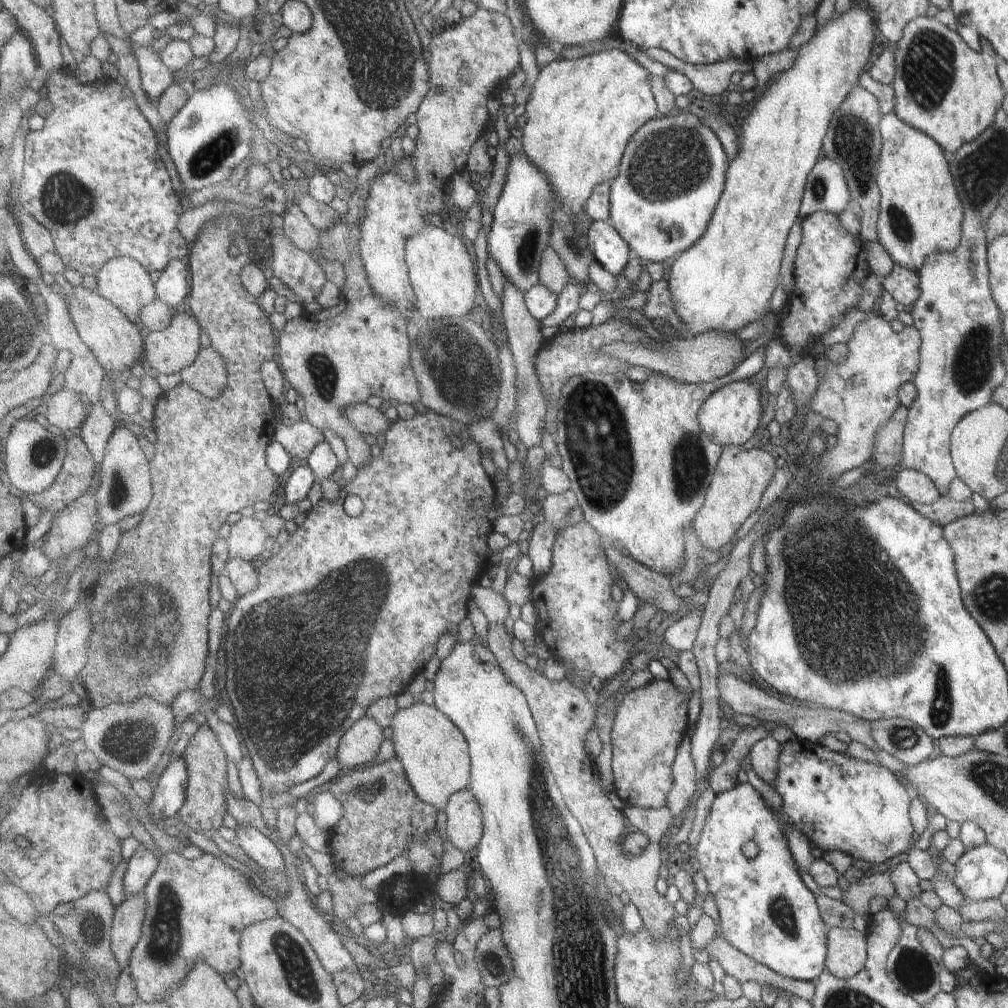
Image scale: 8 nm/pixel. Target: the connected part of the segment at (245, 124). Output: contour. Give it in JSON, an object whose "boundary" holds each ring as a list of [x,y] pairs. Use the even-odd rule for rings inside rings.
{"boundary":[[[210,86],[208,90],[195,92],[176,118],[167,124],[168,154],[185,191],[209,190],[214,184],[229,180],[233,170],[249,158],[255,148],[255,128],[247,106],[249,101],[229,86]]]}

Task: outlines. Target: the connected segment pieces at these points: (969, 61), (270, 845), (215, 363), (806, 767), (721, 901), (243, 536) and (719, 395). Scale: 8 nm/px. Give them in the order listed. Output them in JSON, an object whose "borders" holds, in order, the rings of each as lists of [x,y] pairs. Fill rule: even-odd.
{"borders":[[[[917,17],[905,24],[902,30],[901,38],[893,45],[894,50],[894,79],[892,80],[891,88],[895,97],[895,104],[893,107],[894,115],[905,124],[912,126],[914,129],[926,134],[932,138],[943,150],[951,152],[952,154],[962,145],[974,141],[983,132],[994,119],[995,111],[1001,106],[1001,100],[1004,95],[1004,90],[1001,88],[999,79],[996,75],[996,66],[1000,59],[993,47],[985,39],[978,39],[977,49],[971,50],[961,37],[948,27],[940,23],[934,17]]],[[[237,824],[235,832],[236,843],[257,865],[276,873],[288,870],[279,848],[260,830]]],[[[209,346],[201,349],[197,360],[180,372],[182,381],[190,384],[209,398],[217,398],[228,385],[226,360]]],[[[796,738],[780,744],[777,755],[776,777],[769,784],[781,798],[779,814],[785,816],[787,824],[791,824],[797,832],[813,842],[823,853],[839,850],[855,860],[873,862],[876,867],[889,858],[904,853],[912,846],[912,829],[908,817],[910,796],[904,786],[881,763],[872,763],[848,757],[823,745]]],[[[747,781],[737,782],[729,790],[714,796],[695,848],[696,863],[718,912],[719,936],[741,954],[781,976],[813,982],[825,968],[827,926],[821,920],[814,895],[803,885],[797,873],[783,830],[785,826],[781,819],[765,805],[753,786]],[[745,842],[753,842],[757,846],[758,852],[751,860],[741,853]]],[[[242,517],[232,524],[232,531],[227,539],[230,559],[241,557],[251,562],[265,550],[265,540],[269,538],[263,521],[253,517]]],[[[734,381],[717,389],[705,399],[699,410],[698,424],[703,434],[715,441],[721,448],[727,445],[741,447],[743,442],[749,440],[751,434],[754,434],[753,430],[759,424],[761,413],[757,390],[747,382]]]]}

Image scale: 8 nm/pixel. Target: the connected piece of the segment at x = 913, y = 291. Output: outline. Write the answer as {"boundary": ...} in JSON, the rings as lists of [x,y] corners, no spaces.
{"boundary":[[[893,263],[889,276],[882,278],[881,286],[893,298],[895,303],[907,310],[920,296],[918,273]]]}

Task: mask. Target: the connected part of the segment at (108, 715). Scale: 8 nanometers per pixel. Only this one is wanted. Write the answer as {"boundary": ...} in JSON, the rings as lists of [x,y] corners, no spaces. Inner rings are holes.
{"boundary":[[[145,695],[133,703],[113,703],[107,708],[99,707],[87,716],[85,736],[89,751],[105,766],[114,769],[131,780],[147,779],[163,754],[167,752],[169,743],[176,738],[176,716],[171,705],[161,704],[152,696]]]}

